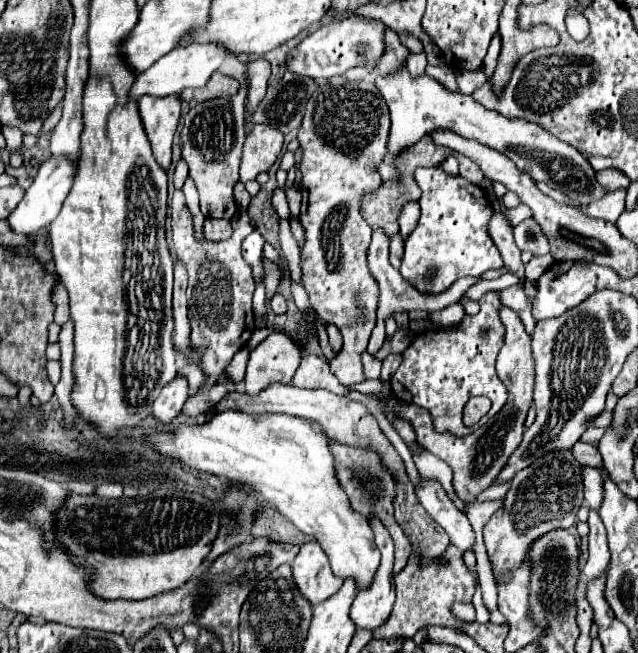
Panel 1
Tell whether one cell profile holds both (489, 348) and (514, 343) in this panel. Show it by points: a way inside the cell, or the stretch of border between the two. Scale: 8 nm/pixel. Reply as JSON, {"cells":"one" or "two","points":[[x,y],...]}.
{"cells":"two","points":[[505,386],[500,378],[498,378],[495,367],[496,359],[503,347],[506,334],[506,328],[503,326],[498,315],[499,308],[502,306]]}

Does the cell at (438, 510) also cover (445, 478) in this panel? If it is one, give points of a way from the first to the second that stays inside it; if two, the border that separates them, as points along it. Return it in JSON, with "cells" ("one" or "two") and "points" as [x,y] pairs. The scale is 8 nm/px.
{"cells":"two","points":[[420,477],[438,480],[443,485],[447,495],[453,500],[455,506],[458,506],[465,514]]}

